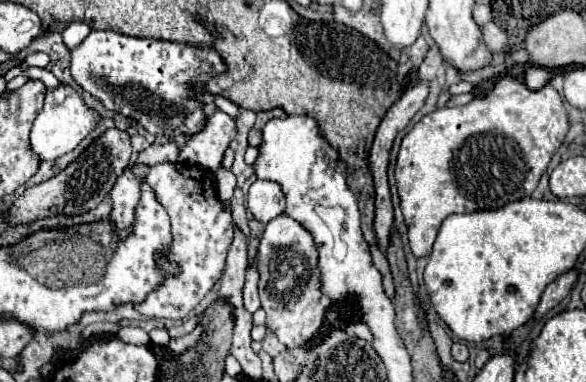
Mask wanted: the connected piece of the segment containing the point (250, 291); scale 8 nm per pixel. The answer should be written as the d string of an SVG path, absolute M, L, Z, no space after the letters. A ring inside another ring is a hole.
M250 265L246 269L246 285L244 285L244 305L250 313L254 313L260 307L260 299L258 299L258 269L256 265Z

